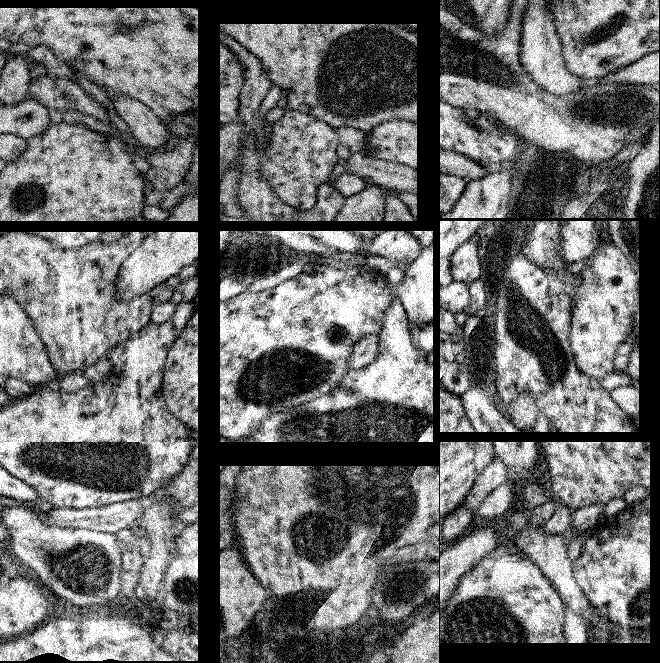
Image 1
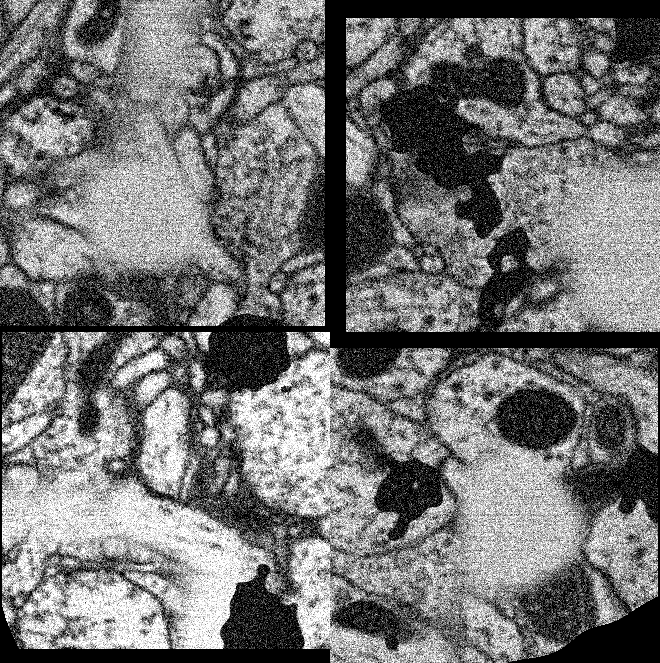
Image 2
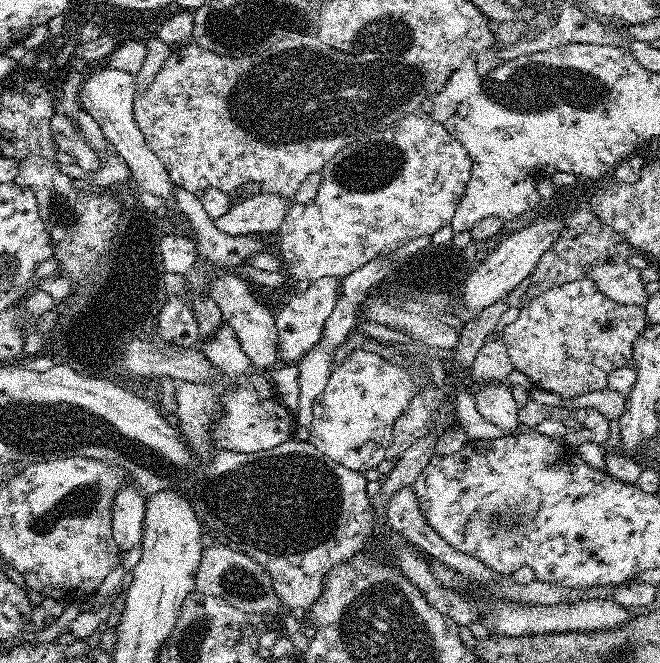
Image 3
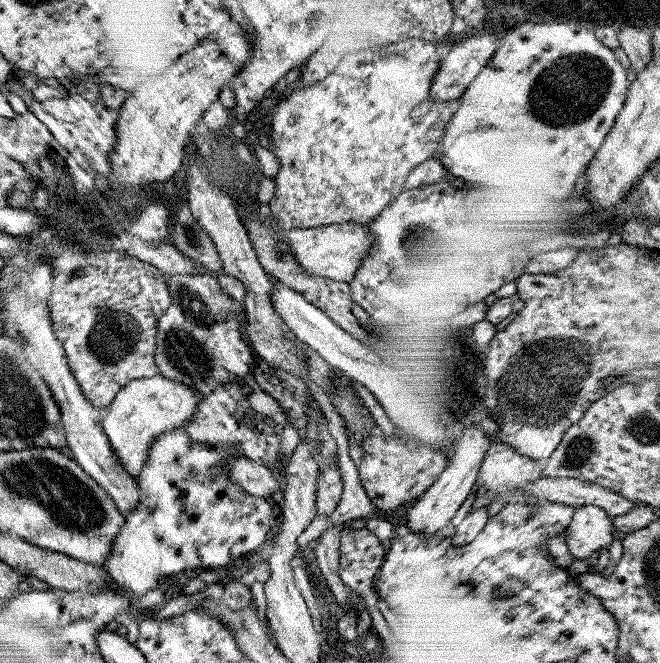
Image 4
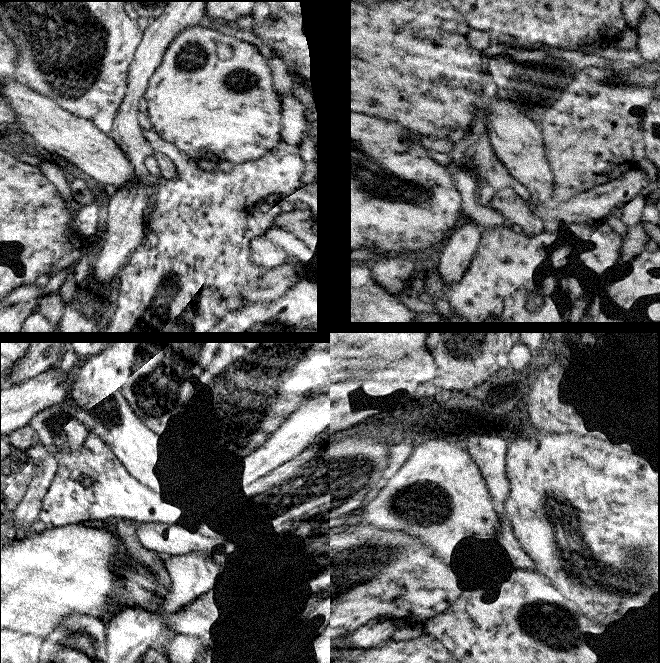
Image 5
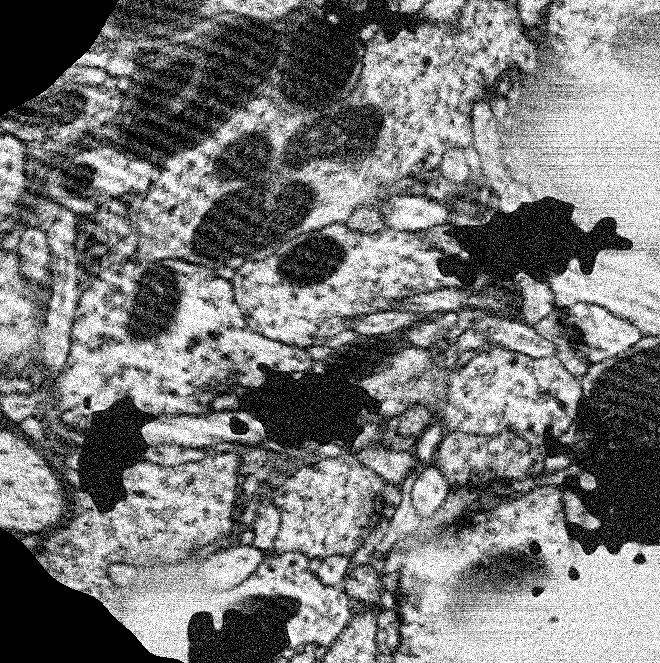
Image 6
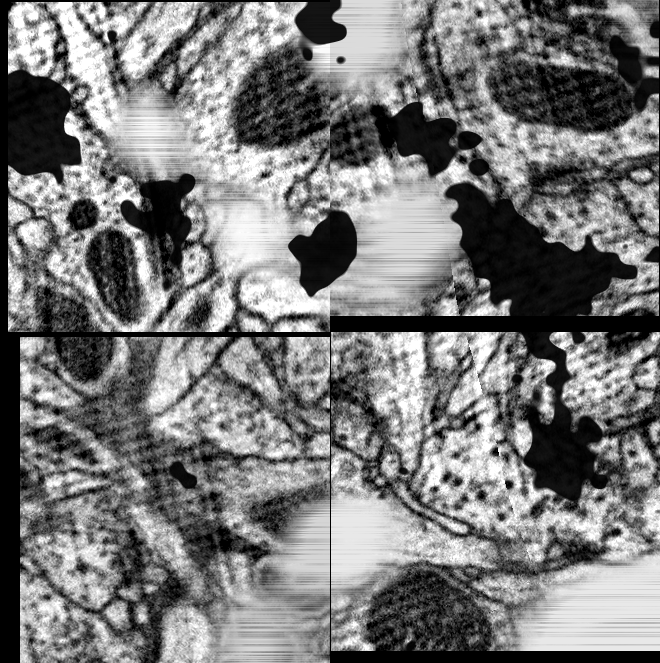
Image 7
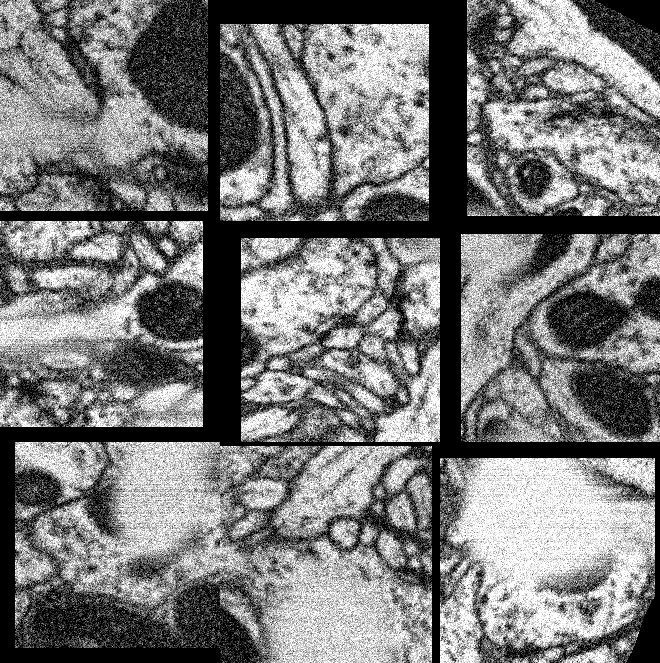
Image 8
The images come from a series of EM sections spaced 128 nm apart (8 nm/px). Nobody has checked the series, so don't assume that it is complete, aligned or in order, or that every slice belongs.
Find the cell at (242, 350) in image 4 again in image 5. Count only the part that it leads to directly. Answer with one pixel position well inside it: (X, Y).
(160, 303)

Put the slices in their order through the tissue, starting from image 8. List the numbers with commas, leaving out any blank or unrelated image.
8, 6, 3, 1, 7, 5, 2, 4

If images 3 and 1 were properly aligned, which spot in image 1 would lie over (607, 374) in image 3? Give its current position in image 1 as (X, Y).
(36, 152)

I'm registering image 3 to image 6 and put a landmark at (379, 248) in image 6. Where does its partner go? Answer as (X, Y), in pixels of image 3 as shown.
(320, 203)

